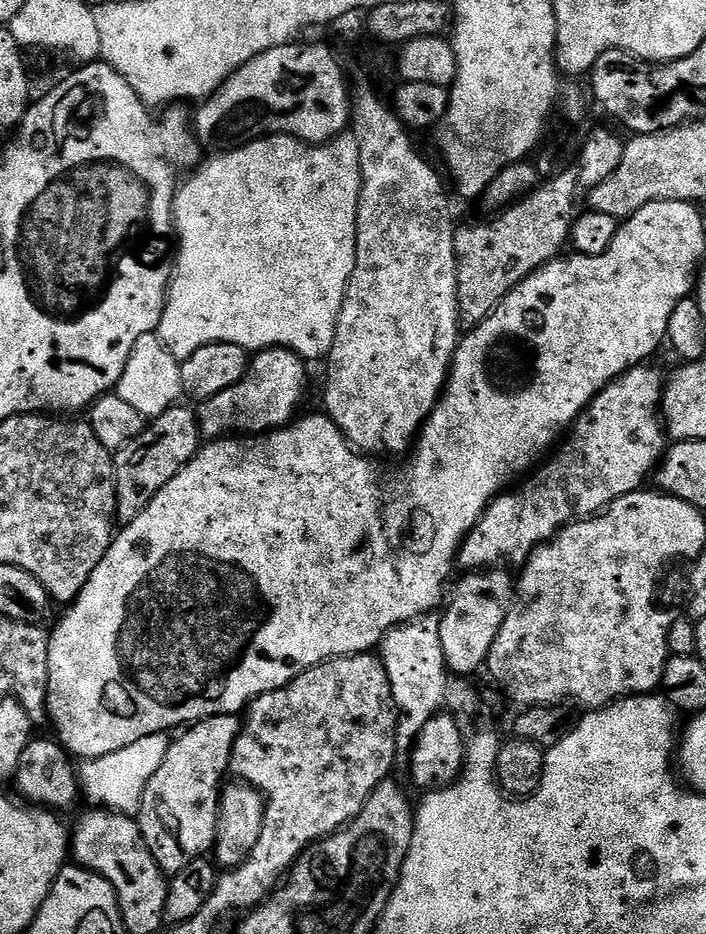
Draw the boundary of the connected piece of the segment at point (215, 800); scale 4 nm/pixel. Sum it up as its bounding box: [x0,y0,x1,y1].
[138,714,241,874]

